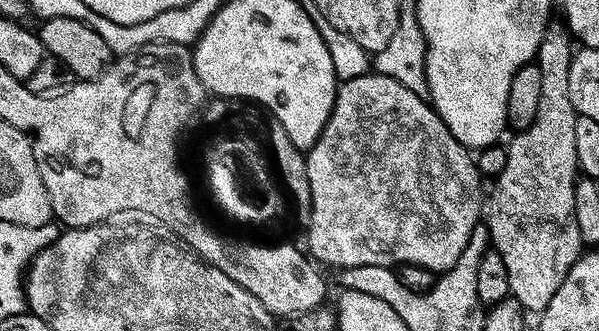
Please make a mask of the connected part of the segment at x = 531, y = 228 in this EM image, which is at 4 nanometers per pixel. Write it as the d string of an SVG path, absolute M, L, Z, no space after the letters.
M552 21L544 29L535 64L542 73L542 89L538 96L538 113L524 131L517 131L506 143L506 169L495 176L492 196L486 199L486 222L491 246L506 261L506 277L510 277L510 295L523 305L525 312L543 313L550 297L558 293L558 285L566 281L566 273L580 260L582 244L578 221L574 221L574 185L578 178L574 149L576 110L570 101L570 61L574 54L574 39L563 22Z

